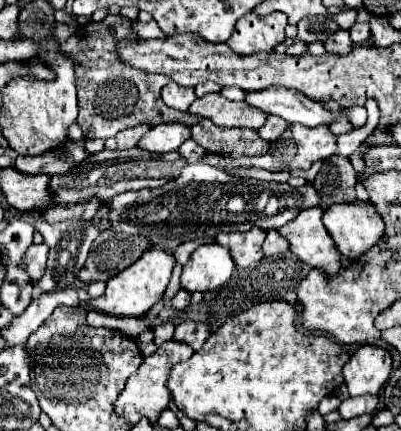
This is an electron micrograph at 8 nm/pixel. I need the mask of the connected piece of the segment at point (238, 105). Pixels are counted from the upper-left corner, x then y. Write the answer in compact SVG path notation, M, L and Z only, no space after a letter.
M207 94L203 98L197 98L189 106L189 112L201 114L203 118L209 118L217 126L229 126L229 128L247 126L259 130L267 120L267 116L261 110L251 108L247 102L233 102L223 98L221 94Z

